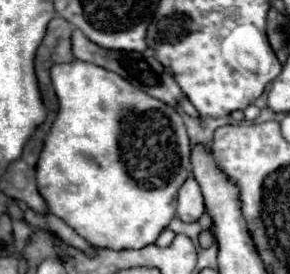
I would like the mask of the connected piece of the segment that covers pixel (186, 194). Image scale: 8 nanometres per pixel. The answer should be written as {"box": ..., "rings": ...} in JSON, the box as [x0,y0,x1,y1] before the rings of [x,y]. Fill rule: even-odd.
{"box":[176,177,206,223],"rings":[[[188,177],[186,183],[178,191],[176,215],[178,215],[180,221],[192,223],[192,221],[198,221],[204,211],[206,209],[204,209],[204,197],[202,197],[200,185],[196,183],[194,177]]]}

